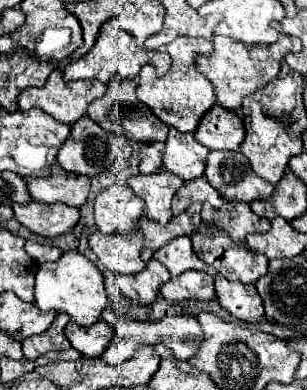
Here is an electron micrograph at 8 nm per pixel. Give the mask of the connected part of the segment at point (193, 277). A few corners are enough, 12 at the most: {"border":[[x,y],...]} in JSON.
{"border":[[189,270],[161,288],[169,302],[215,300],[213,278]]}

